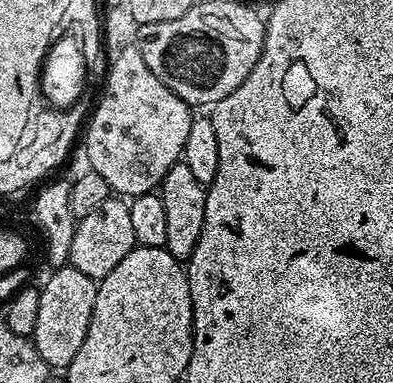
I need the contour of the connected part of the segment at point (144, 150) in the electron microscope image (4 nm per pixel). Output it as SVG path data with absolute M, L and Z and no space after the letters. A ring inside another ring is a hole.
M138 45L125 48L107 68L103 95L96 106L94 103L85 126L86 165L95 170L116 195L132 199L158 191L169 168L181 161L193 110L149 72L149 64L145 64Z

